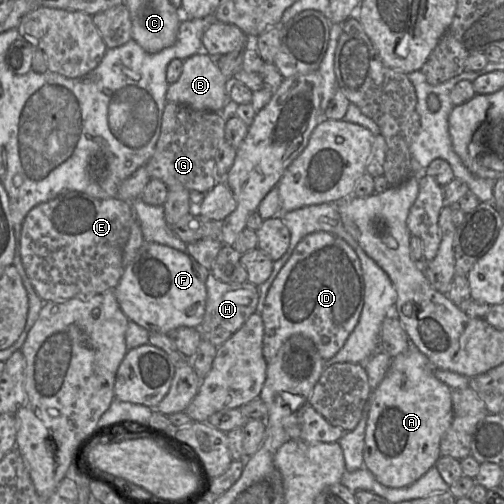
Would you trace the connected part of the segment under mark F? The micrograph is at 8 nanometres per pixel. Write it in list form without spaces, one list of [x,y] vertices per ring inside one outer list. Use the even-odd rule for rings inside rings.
[[[145,242],[135,258],[125,266],[114,292],[121,310],[130,321],[149,332],[169,334],[182,326],[199,328],[201,325],[206,307],[208,274],[209,271],[192,259],[189,254],[159,243]]]

